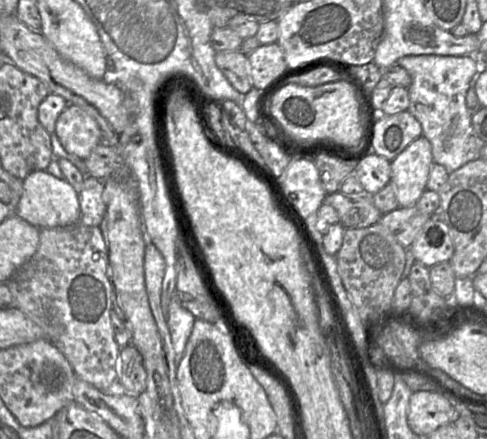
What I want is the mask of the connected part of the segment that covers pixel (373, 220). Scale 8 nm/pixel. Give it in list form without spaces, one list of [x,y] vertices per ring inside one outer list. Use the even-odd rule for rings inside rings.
[[[340,191],[327,194],[324,202],[338,213],[340,223],[347,228],[364,228],[378,223],[382,213],[373,203],[372,196],[363,193],[346,195]]]

